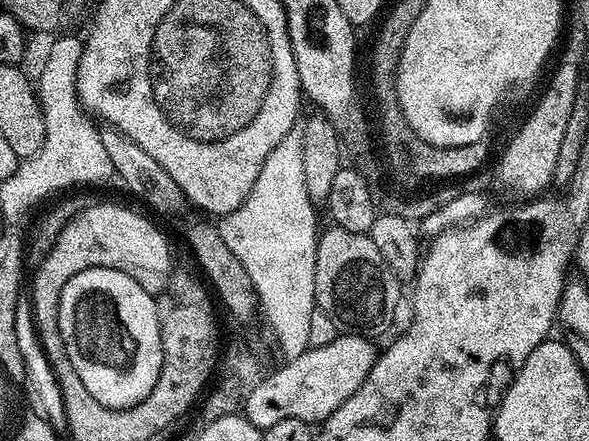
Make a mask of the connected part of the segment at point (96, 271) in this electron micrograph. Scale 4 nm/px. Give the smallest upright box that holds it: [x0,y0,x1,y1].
[58,267,162,411]

